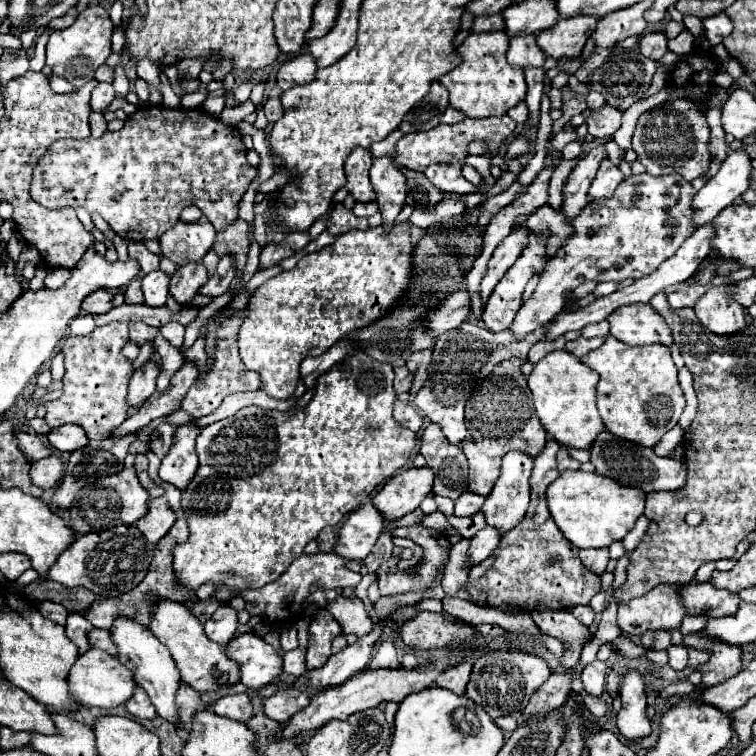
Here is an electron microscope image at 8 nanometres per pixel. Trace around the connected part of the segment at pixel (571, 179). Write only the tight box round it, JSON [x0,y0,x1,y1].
[560,146,606,220]

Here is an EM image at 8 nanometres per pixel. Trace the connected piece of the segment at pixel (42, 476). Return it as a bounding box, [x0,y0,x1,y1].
[30,456,64,490]

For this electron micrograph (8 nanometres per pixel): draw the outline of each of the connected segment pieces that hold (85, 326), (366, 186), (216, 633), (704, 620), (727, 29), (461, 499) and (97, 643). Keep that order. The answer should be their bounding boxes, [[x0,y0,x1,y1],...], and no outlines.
[[70,314,96,336],[344,148,376,202],[204,604,236,644],[680,616,710,634],[704,12,732,46],[454,492,484,516],[88,628,116,656]]

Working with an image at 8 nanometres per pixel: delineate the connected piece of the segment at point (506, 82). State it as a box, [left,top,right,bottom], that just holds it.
[440,32,526,118]

